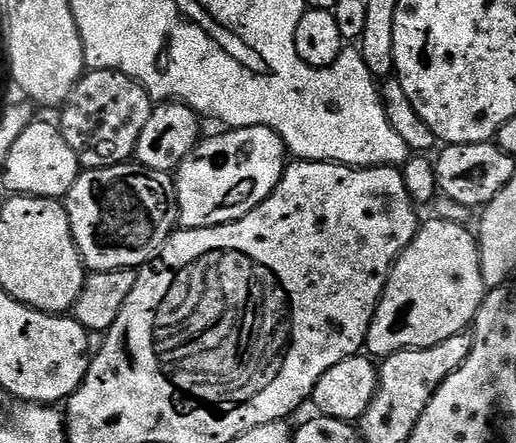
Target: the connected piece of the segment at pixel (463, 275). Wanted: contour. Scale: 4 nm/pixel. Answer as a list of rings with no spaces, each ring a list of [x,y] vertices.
[[[433,216],[430,222],[422,221],[418,225],[417,234],[397,257],[389,279],[385,281],[385,291],[381,293],[371,328],[365,337],[365,350],[370,355],[384,360],[400,350],[431,348],[435,344],[443,344],[443,340],[451,336],[466,333],[472,327],[485,299],[487,287],[481,271],[481,248],[474,231],[472,234],[467,227],[440,216]]]

